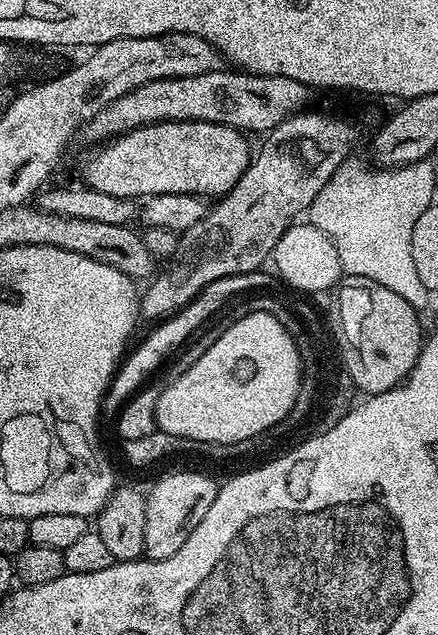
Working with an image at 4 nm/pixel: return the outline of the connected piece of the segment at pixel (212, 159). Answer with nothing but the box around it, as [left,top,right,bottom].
[84,122,250,200]

